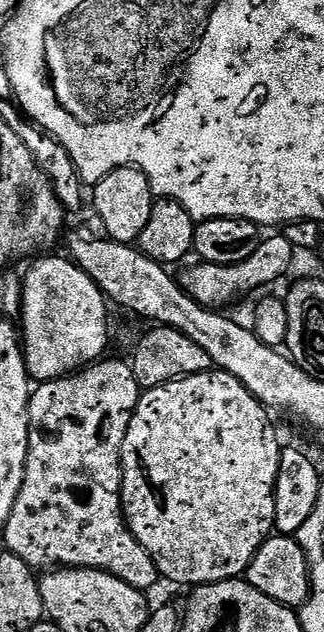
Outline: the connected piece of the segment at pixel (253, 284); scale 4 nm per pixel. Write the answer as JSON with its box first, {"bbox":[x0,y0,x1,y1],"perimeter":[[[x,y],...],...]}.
{"bbox":[183,233,295,309],"perimeter":[[[283,233],[270,235],[273,235],[270,239],[269,236],[262,238],[259,249],[255,249],[255,253],[247,257],[247,261],[239,261],[239,265],[224,267],[214,263],[198,262],[197,267],[191,268],[189,276],[183,279],[183,286],[189,292],[189,296],[207,309],[225,309],[237,294],[245,295],[248,291],[269,287],[276,279],[283,278],[293,263],[295,248]]]}

